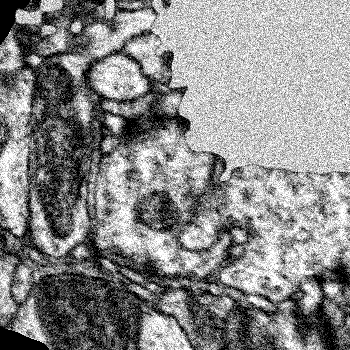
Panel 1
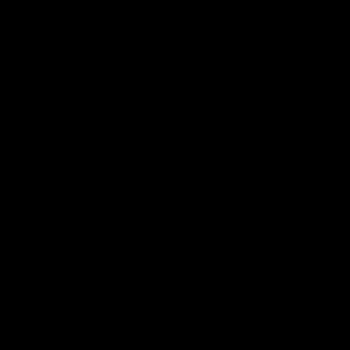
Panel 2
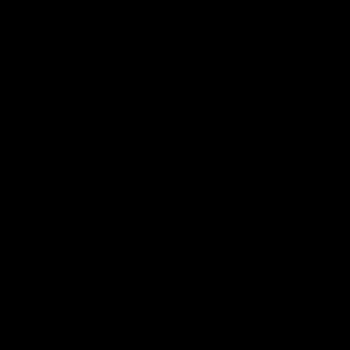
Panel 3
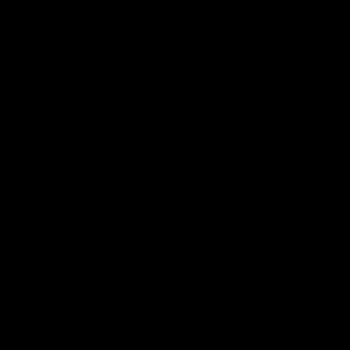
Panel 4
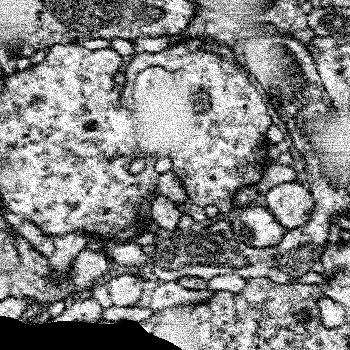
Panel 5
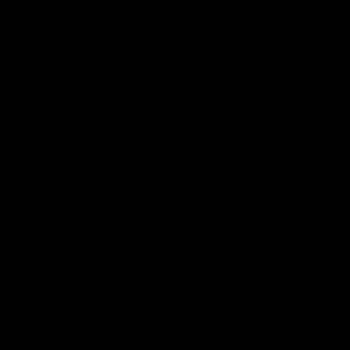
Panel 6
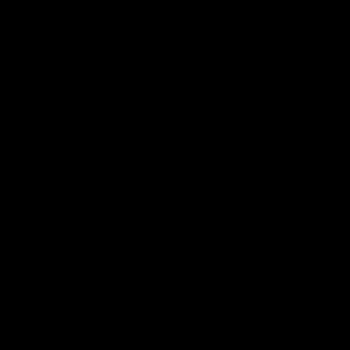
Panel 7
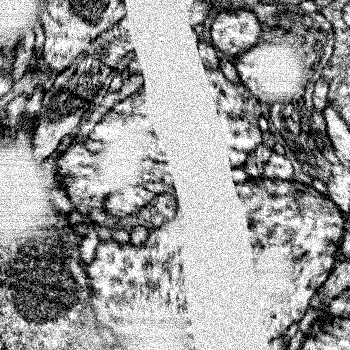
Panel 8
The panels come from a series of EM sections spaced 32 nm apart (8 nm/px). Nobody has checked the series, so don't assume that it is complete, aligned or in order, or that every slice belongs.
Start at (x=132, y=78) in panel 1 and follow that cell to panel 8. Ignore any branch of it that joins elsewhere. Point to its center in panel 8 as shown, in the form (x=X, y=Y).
(x=234, y=29)

